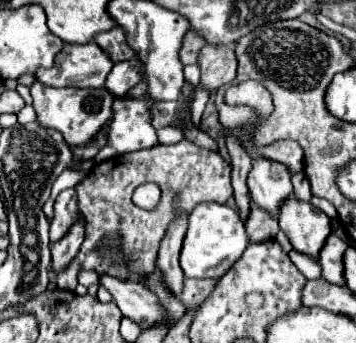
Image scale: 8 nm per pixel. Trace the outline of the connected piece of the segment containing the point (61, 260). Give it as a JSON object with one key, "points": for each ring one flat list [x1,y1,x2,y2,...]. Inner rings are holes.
{"points":[[79,216,77,224,73,224,73,228,69,228,69,236,63,236,61,240,57,240,57,244,51,246,55,272,65,268,75,258,81,242,83,242,83,234,85,234,85,220,83,220,83,216]]}

